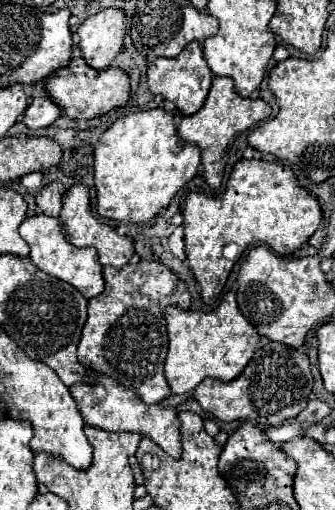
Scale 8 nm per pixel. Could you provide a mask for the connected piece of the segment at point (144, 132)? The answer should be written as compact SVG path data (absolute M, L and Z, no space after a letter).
M152 108L132 112L118 118L94 146L94 182L96 182L96 210L104 218L120 222L148 222L162 208L166 208L174 194L190 182L200 166L200 148L192 142L184 142L176 134L174 114L164 108Z

